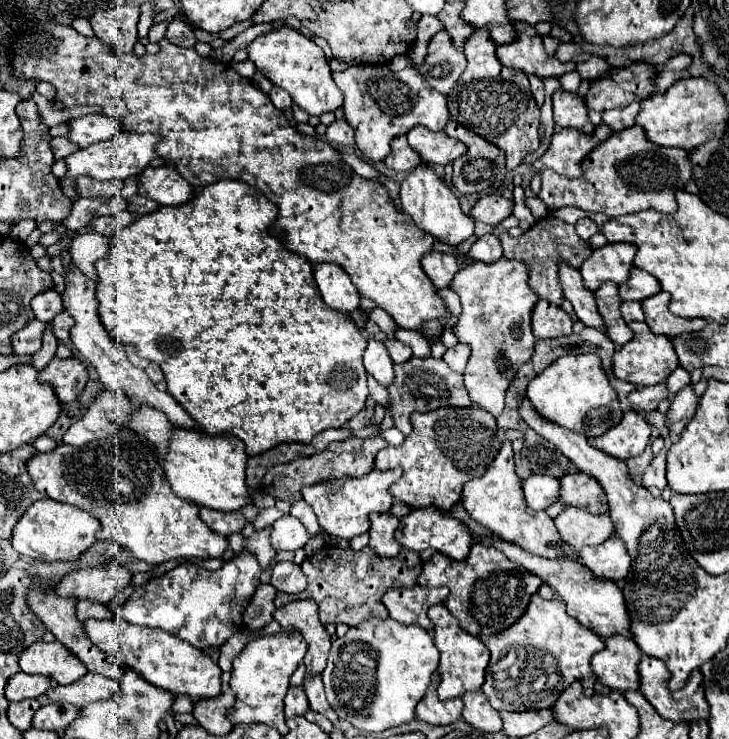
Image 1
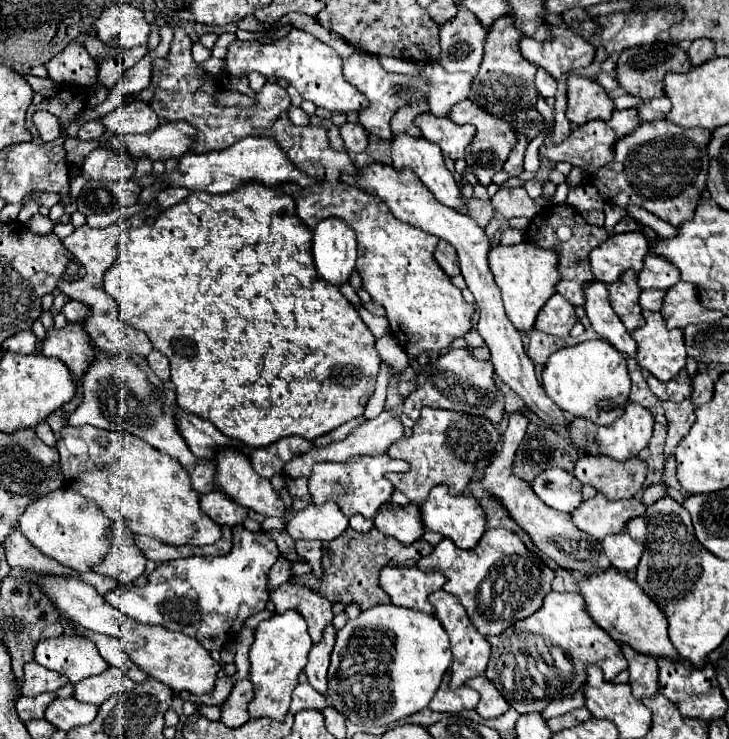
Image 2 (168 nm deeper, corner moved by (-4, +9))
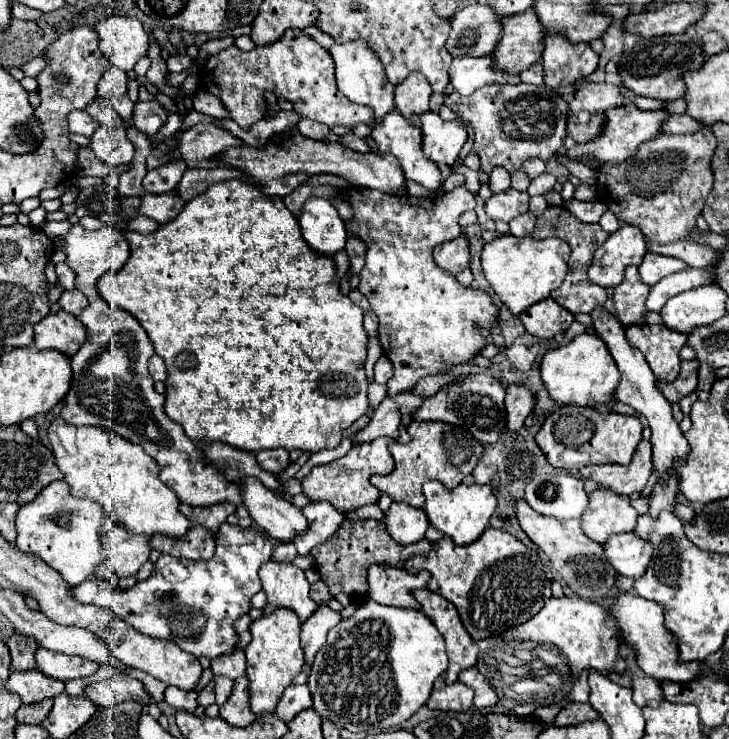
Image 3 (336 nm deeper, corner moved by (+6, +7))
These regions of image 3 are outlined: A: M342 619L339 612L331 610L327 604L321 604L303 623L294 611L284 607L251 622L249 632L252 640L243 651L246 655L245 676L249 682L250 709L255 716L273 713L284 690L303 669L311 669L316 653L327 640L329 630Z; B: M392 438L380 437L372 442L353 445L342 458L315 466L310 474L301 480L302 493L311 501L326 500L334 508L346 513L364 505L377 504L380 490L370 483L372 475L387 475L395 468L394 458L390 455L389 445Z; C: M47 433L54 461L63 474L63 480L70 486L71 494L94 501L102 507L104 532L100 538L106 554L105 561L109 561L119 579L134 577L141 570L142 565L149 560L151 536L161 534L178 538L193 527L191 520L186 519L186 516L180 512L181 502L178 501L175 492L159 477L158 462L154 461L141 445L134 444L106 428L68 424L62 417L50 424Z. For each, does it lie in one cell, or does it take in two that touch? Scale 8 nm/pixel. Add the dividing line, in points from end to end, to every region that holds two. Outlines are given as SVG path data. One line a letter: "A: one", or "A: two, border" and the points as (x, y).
A: two, border (302, 623), (299, 639), (306, 668)
B: one
C: two, border (104, 520), (109, 517), (131, 533), (142, 533), (149, 537)

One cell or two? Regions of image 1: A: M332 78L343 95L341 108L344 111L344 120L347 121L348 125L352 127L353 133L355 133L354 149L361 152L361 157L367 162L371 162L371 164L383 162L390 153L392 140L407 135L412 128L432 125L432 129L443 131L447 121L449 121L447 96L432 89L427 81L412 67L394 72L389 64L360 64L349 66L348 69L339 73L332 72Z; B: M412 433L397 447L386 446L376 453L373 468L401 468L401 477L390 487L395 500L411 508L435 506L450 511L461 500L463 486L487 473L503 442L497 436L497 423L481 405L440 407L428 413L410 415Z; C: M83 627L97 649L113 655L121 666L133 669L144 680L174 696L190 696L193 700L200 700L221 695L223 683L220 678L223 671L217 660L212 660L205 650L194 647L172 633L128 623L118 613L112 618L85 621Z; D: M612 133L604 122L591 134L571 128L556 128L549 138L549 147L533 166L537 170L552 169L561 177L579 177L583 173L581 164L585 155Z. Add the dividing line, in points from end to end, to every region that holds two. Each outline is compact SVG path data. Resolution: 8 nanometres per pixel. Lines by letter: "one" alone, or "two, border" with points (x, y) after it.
A: one
B: one
C: one
D: one

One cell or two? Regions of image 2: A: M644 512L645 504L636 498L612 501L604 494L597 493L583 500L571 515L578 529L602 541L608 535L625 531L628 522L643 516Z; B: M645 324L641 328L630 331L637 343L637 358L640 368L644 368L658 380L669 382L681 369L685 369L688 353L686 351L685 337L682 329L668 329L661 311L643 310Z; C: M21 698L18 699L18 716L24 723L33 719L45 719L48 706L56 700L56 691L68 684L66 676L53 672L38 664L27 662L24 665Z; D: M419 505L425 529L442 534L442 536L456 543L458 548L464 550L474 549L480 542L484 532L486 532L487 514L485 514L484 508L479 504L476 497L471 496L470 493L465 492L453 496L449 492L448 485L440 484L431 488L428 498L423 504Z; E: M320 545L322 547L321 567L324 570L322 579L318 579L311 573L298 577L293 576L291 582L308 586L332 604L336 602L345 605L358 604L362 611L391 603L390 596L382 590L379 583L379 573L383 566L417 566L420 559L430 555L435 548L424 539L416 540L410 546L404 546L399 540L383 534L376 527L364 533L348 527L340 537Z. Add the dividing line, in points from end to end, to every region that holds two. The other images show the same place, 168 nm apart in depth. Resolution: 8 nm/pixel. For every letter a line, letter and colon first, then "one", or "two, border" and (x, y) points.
A: one
B: one
C: two, border (55, 693), (46, 691), (37, 695), (22, 696)
D: one
E: one

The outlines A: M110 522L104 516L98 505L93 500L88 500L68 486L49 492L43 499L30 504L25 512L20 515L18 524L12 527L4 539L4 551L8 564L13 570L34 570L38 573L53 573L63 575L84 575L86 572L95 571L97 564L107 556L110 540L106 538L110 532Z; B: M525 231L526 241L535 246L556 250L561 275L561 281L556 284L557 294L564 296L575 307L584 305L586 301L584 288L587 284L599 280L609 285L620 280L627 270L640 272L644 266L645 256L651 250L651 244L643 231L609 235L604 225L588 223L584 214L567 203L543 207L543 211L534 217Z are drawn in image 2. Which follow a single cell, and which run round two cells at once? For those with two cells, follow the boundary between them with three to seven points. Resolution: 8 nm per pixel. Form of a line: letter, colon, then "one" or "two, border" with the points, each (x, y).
A: two, border (17, 525), (22, 534), (43, 553), (52, 557), (74, 573)
B: two, border (609, 235), (588, 255), (590, 268), (596, 279)

